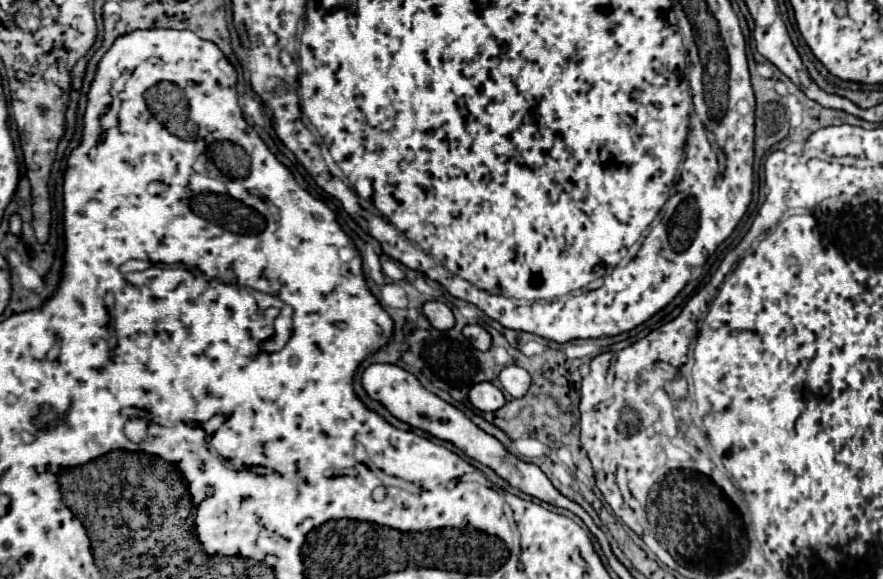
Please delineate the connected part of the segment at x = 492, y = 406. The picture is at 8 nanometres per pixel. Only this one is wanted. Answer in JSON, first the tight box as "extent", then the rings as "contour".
{"extent":[470,382,506,412],"contour":[[[480,382],[470,390],[470,402],[484,412],[498,410],[506,404],[506,398],[500,388],[496,388],[492,382]]]}

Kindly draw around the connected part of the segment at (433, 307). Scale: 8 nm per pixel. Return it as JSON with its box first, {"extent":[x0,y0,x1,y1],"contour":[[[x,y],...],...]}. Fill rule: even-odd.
{"extent":[422,302,456,330],"contour":[[[426,302],[422,310],[436,330],[450,330],[456,324],[452,310],[442,302]]]}

